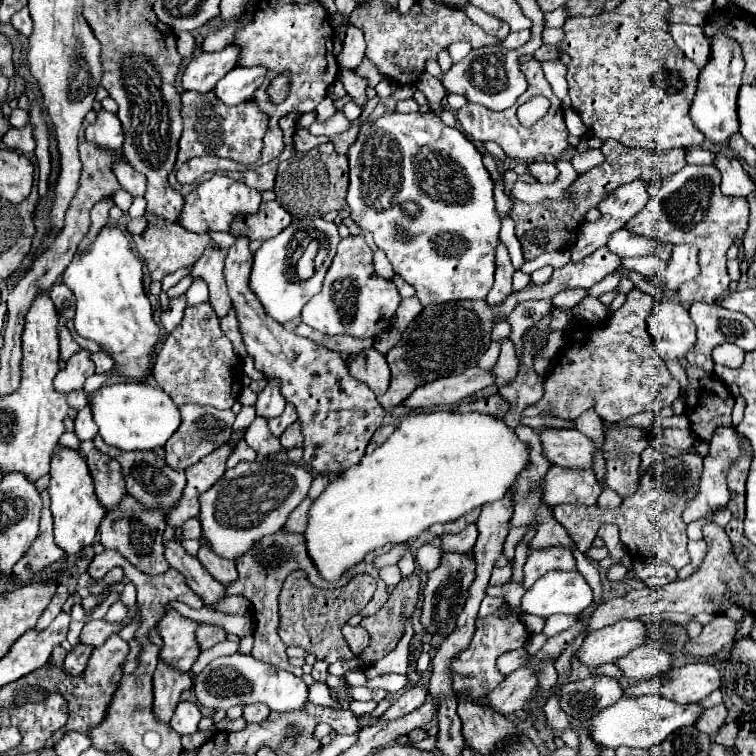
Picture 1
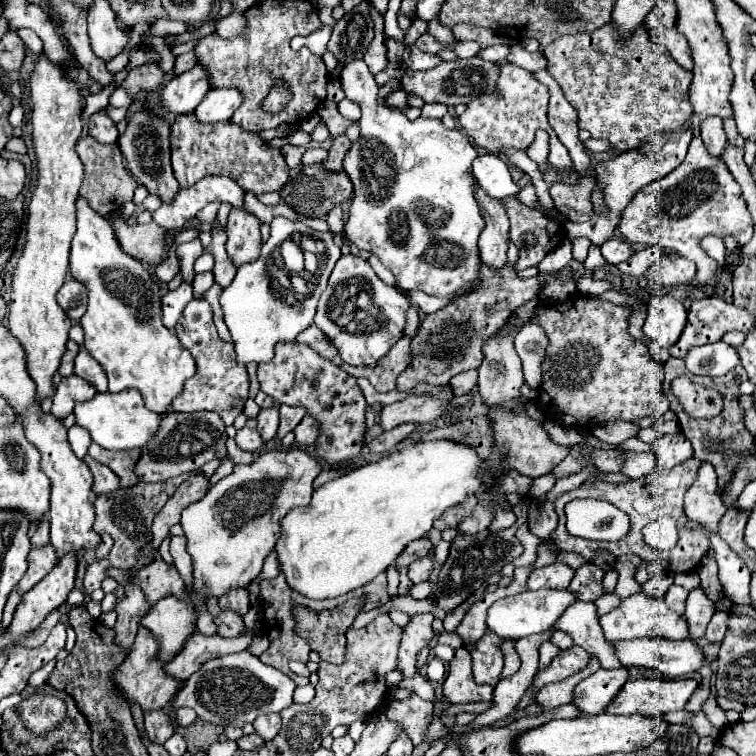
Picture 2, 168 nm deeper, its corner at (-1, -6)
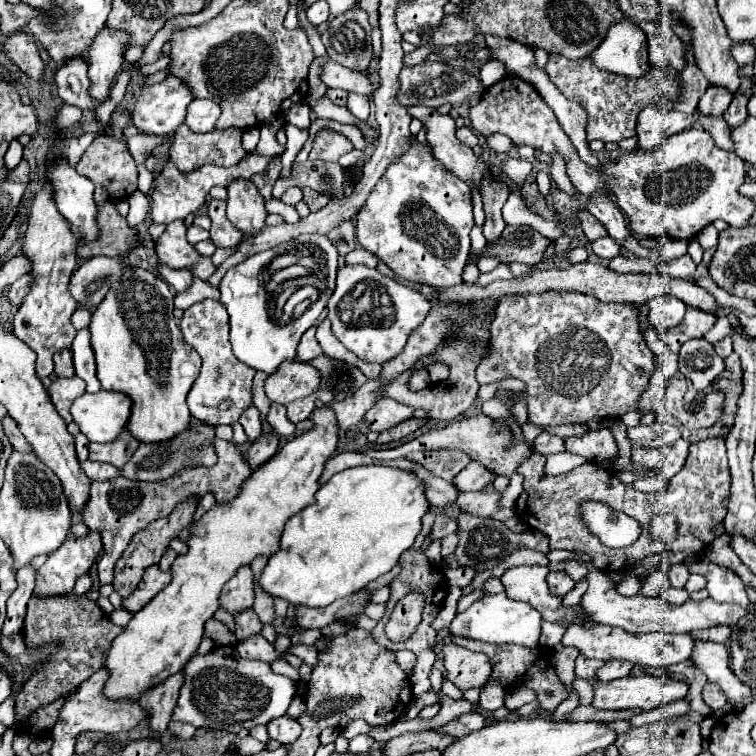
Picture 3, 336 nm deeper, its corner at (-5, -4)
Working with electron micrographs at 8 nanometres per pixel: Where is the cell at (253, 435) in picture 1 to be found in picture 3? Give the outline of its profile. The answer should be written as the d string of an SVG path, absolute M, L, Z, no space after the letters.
M249 406L249 408L243 412L243 416L239 418L239 422L243 424L243 428L245 428L245 434L247 434L249 442L253 442L253 440L261 434L261 416L259 416L257 408Z

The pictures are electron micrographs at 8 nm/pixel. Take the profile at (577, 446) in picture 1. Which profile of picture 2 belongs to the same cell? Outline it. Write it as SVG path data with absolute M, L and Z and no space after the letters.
M489 410L489 420L491 420L491 430L493 430L493 440L495 440L495 448L503 454L503 460L509 468L517 470L523 476L543 476L547 472L551 472L565 456L567 456L567 448L555 444L547 432L543 430L543 426L523 414L513 414L513 412L503 412L503 410Z

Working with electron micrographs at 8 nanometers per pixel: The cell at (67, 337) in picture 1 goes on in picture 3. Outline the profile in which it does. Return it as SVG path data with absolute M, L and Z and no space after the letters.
M61 350L61 352L57 352L57 356L55 356L55 374L57 374L57 376L63 376L63 378L75 376L71 350Z

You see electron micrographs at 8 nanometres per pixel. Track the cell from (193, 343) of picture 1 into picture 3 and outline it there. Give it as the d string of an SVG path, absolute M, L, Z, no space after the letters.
M203 300L193 304L181 318L181 332L185 342L191 344L203 358L201 374L187 394L187 406L191 414L197 420L209 422L213 426L237 422L239 416L251 406L251 382L255 370L247 364L241 364L231 352L229 316L225 312L225 306L217 300Z

